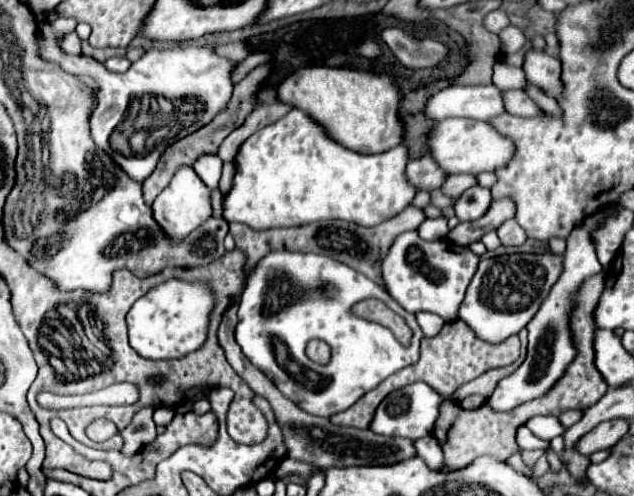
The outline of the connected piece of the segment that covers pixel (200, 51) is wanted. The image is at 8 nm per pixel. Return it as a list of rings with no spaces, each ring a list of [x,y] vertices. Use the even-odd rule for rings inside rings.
[[[60,17],[54,23],[42,21],[42,25],[38,27],[40,53],[46,57],[46,61],[58,61],[65,71],[76,76],[90,76],[98,83],[98,87],[100,87],[98,107],[92,115],[94,141],[98,147],[102,147],[106,153],[110,153],[114,157],[114,161],[118,161],[118,165],[122,165],[122,169],[126,169],[126,173],[130,173],[130,177],[138,177],[138,181],[144,181],[154,171],[160,155],[166,149],[166,145],[162,144],[158,149],[154,149],[154,153],[148,153],[144,157],[138,157],[138,155],[124,157],[114,149],[110,149],[110,133],[118,127],[118,123],[122,123],[122,117],[126,113],[126,105],[130,103],[132,95],[156,91],[156,93],[162,93],[164,97],[198,97],[198,101],[202,101],[204,109],[198,111],[200,121],[196,121],[196,125],[192,125],[190,129],[183,129],[178,137],[174,137],[174,142],[186,137],[203,125],[208,125],[220,111],[224,111],[228,107],[228,101],[230,101],[232,89],[234,89],[232,73],[234,73],[238,61],[230,61],[228,57],[218,55],[212,47],[186,45],[186,47],[172,47],[172,49],[150,49],[142,59],[132,63],[132,67],[126,73],[112,73],[112,71],[106,71],[102,63],[98,63],[90,57],[70,55],[58,47],[56,39],[60,39],[64,33],[74,31],[76,25],[78,25],[78,21],[74,17]]]

